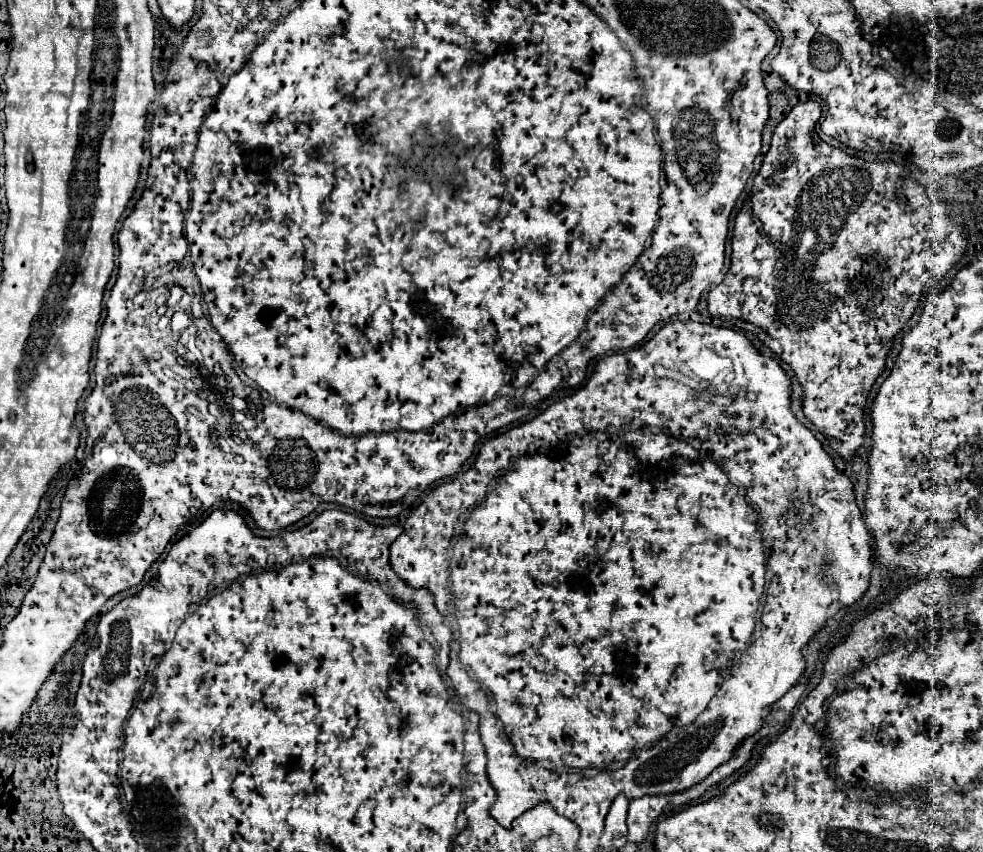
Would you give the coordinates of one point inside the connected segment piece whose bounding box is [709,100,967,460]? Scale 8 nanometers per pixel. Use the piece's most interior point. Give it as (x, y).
(829, 307)

